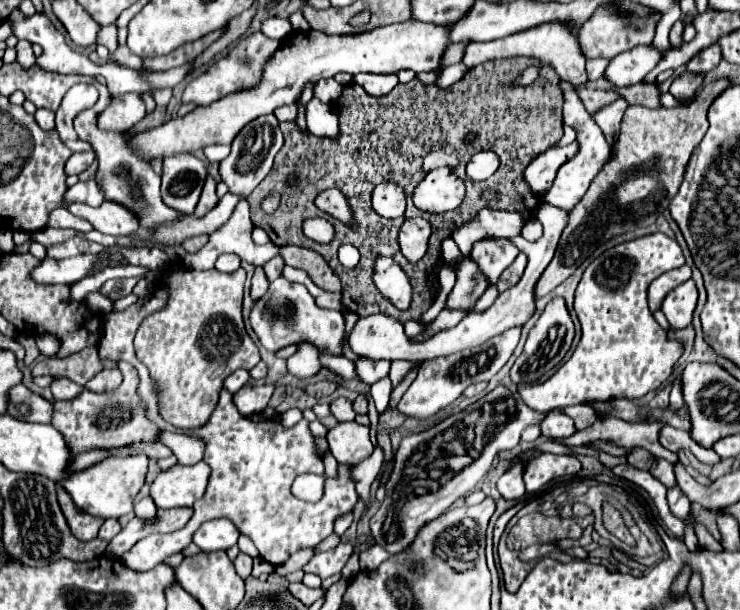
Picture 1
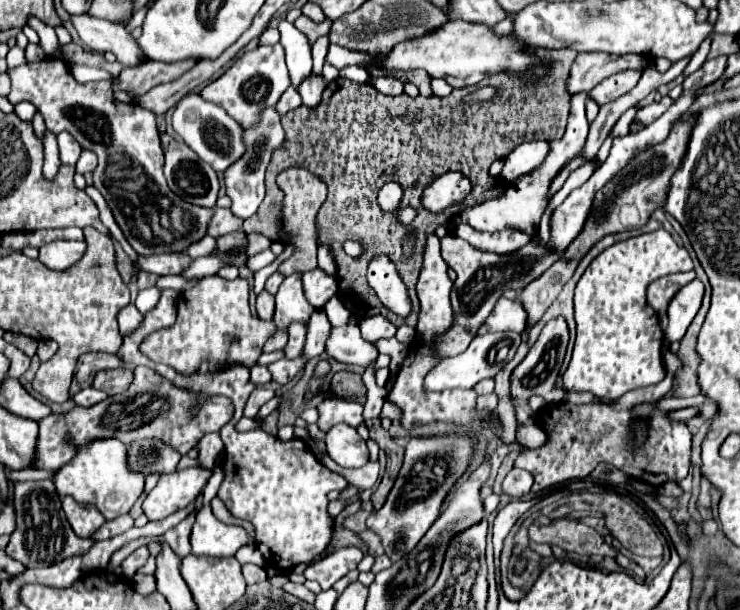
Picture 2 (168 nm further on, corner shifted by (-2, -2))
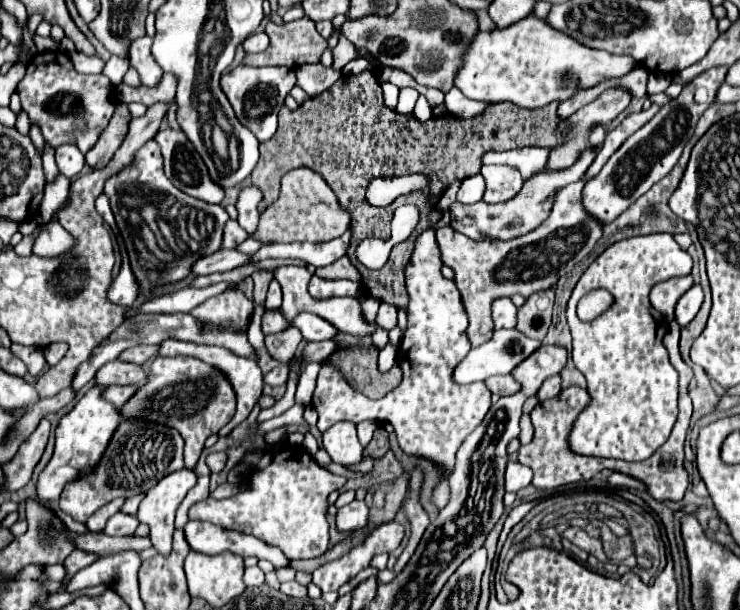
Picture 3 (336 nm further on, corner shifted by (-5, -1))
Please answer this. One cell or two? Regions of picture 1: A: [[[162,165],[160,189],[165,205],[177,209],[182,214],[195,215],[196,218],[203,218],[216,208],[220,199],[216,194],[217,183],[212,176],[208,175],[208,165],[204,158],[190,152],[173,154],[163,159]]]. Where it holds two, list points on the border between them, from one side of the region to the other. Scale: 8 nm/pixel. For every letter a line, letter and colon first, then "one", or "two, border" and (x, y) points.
A: two, border (208, 175), (205, 178), (199, 199), (192, 212), (193, 214)

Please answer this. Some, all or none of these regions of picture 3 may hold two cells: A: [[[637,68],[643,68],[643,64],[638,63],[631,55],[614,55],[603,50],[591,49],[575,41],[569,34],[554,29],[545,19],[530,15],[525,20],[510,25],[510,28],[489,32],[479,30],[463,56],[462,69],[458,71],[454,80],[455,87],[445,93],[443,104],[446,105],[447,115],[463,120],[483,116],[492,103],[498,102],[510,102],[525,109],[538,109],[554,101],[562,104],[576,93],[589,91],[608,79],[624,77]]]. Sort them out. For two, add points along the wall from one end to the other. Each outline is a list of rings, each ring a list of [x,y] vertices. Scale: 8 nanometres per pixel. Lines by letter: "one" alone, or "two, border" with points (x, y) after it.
A: two, border (455, 85), (465, 96), (491, 103)

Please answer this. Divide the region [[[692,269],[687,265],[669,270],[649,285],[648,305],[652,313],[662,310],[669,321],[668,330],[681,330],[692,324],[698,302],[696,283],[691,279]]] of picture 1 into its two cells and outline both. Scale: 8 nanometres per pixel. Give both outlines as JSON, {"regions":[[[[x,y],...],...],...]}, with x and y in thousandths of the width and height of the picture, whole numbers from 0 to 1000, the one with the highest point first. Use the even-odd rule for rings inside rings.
{"regions":[[[[926,433],[920,439],[897,446],[880,462],[876,474],[876,500],[881,513],[895,505],[896,493],[907,475],[934,457],[934,446],[935,441]]],[[[935,457],[907,475],[892,507],[904,526],[903,541],[920,541],[935,531],[934,525],[942,495],[943,475]]]]}

